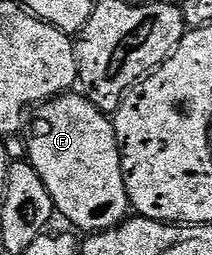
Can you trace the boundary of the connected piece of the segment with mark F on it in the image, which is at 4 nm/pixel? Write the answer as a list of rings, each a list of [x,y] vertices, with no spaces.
[[[79,92],[43,103],[36,114],[25,134],[26,161],[45,180],[56,211],[64,214],[76,231],[108,230],[122,224],[128,217],[129,203],[114,121]]]

